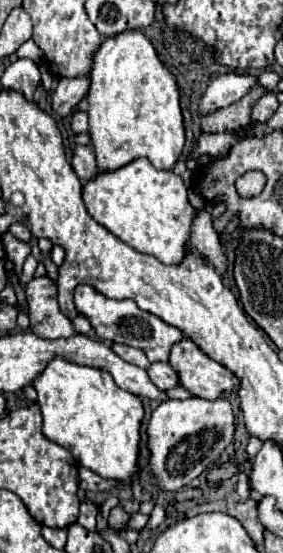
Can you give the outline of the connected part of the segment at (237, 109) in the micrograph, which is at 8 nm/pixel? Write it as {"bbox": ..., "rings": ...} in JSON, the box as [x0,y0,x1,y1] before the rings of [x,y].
{"bbox":[201,87,267,133],"rings":[[[253,87],[243,99],[239,99],[237,103],[225,107],[225,109],[219,109],[207,117],[201,119],[201,127],[203,131],[207,133],[223,133],[223,131],[229,131],[229,129],[237,129],[237,127],[243,127],[243,125],[249,125],[251,119],[251,109],[255,105],[255,101],[267,93],[263,87]]]}

